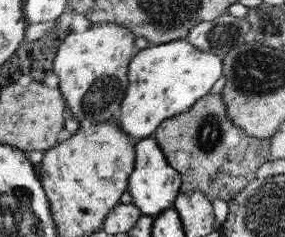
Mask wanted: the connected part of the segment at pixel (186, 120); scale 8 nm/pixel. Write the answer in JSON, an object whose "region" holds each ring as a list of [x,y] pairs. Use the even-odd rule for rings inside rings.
{"region":[[[206,94],[190,110],[186,111],[186,115],[166,119],[161,127],[162,129],[157,130],[153,135],[157,143],[162,143],[160,146],[168,157],[168,162],[181,172],[180,193],[199,191],[205,193],[210,200],[220,198],[229,202],[256,178],[258,167],[269,160],[269,138],[255,138],[233,124],[228,117],[228,108],[220,94]]]}

